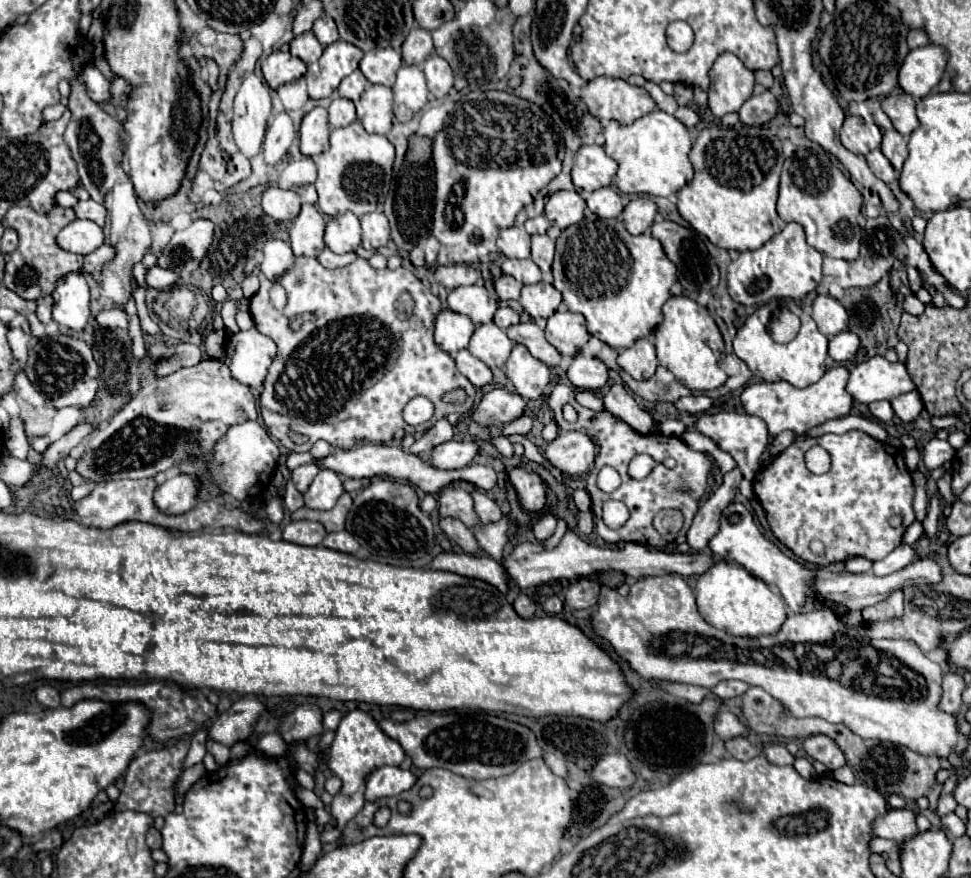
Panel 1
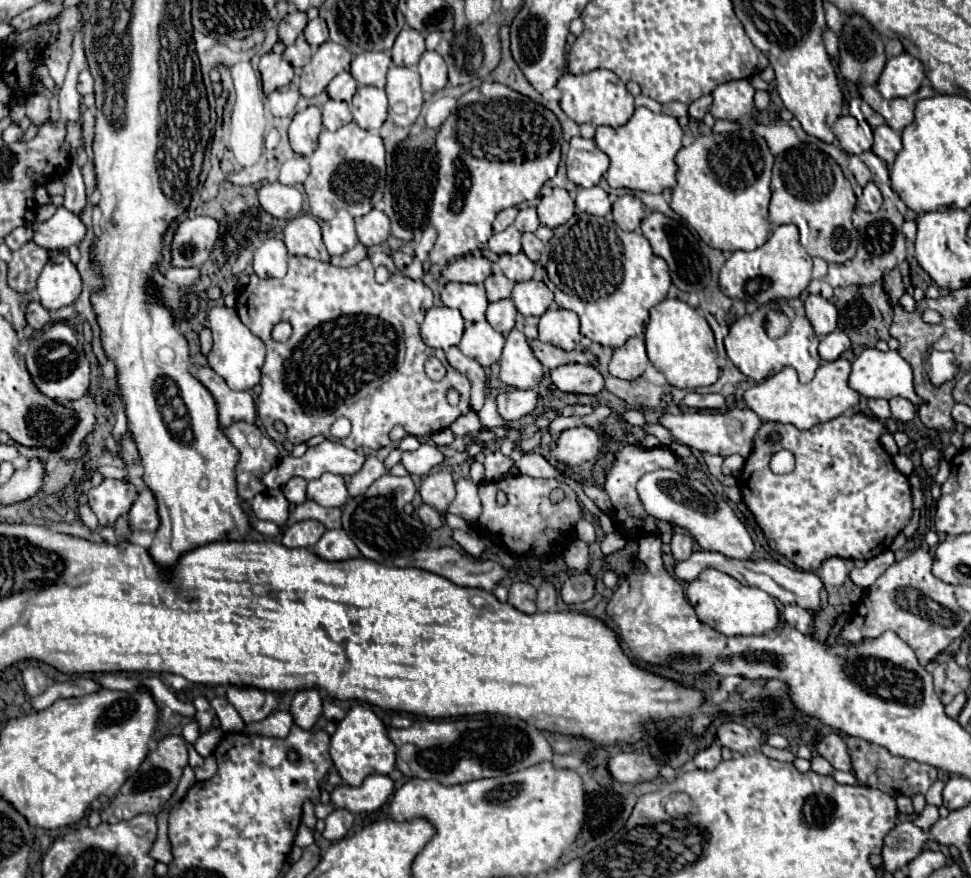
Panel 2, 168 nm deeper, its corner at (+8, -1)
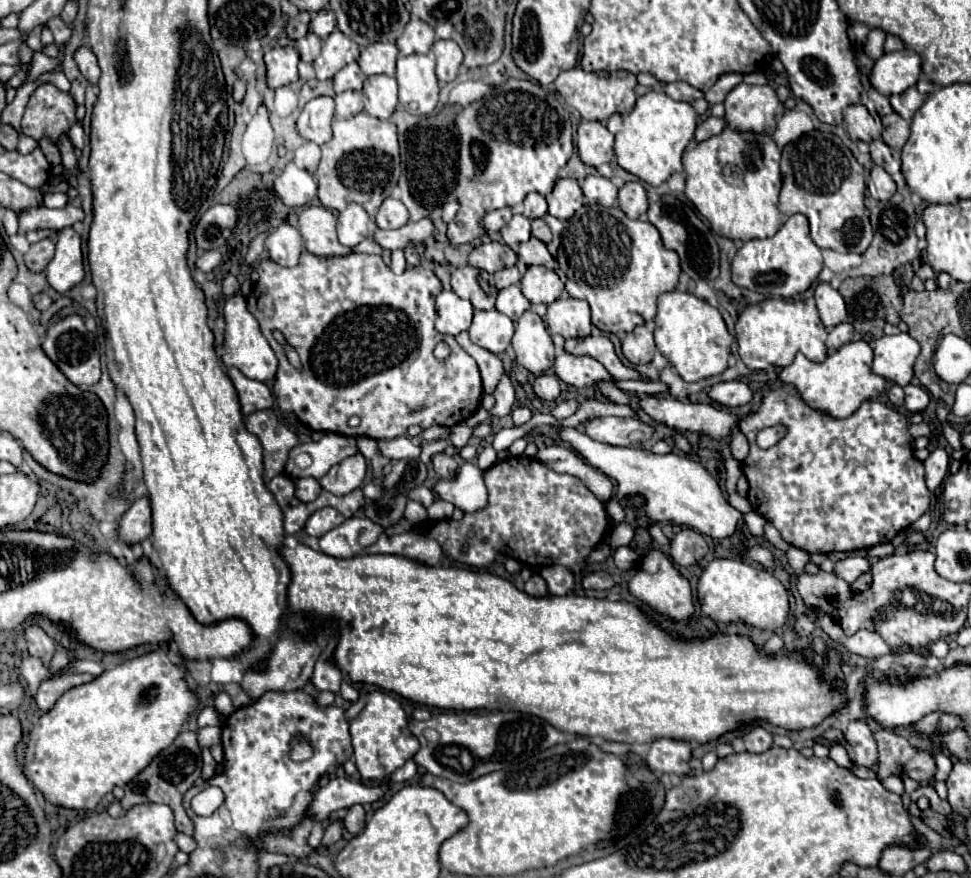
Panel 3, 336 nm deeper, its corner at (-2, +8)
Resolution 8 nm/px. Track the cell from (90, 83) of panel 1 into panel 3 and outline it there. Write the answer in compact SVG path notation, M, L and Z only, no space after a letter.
M81 47L81 49L75 53L75 61L77 61L77 65L79 65L83 77L85 77L89 83L97 85L101 71L99 71L99 65L97 65L97 59L95 59L93 51L87 49L87 47Z

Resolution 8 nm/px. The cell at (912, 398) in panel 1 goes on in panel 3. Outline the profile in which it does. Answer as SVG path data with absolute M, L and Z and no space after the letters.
M907 385L903 387L905 391L905 407L909 411L923 411L929 405L929 393L925 387L921 385Z

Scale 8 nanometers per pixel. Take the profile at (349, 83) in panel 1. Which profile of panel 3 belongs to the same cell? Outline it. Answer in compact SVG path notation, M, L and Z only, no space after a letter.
M353 61L349 65L345 65L335 77L333 77L333 83L335 83L335 93L343 93L347 89L355 89L359 91L361 85L365 81L365 75L363 71L359 69L359 65Z

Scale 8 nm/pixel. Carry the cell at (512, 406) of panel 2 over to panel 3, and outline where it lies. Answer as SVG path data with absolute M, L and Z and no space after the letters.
M539 375L537 381L533 383L533 391L541 401L555 401L561 393L559 389L559 379L555 375Z

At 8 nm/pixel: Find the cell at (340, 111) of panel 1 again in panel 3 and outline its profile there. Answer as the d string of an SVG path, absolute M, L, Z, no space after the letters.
M343 91L335 95L335 119L351 119L363 111L363 95L359 91Z

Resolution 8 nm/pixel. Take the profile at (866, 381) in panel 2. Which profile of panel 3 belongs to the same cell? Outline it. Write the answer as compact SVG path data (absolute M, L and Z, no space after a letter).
M899 333L893 337L883 335L873 345L873 365L871 371L885 381L893 381L901 387L909 385L913 379L913 365L919 355L919 343L909 333Z

